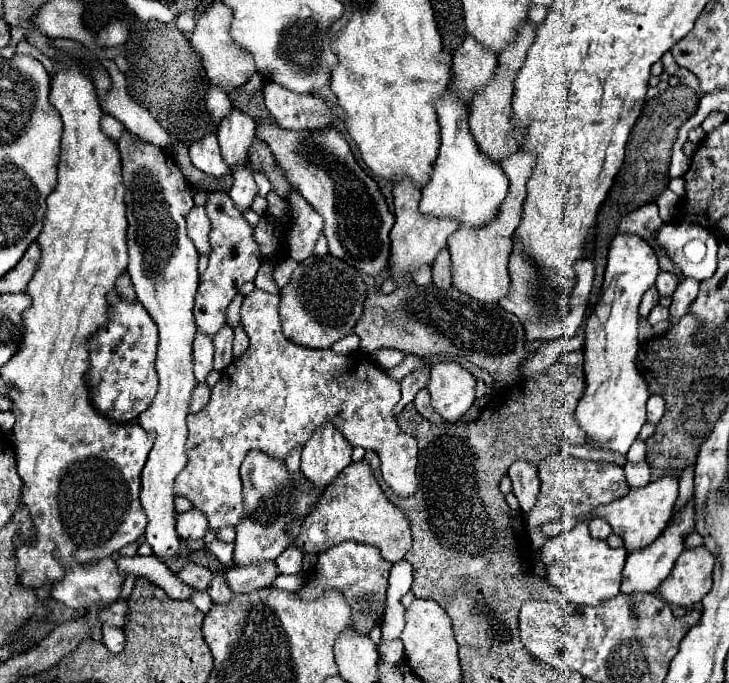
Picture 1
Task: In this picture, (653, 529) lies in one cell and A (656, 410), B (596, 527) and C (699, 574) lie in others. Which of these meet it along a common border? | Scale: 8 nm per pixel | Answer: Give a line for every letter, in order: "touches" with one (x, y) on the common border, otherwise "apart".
A: apart
B: touches (606, 520)
C: apart

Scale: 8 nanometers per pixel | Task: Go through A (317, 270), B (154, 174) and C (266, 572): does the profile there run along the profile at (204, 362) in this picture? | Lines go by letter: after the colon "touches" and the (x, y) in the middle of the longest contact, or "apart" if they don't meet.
A: apart
B: touches (192, 358)
C: apart

